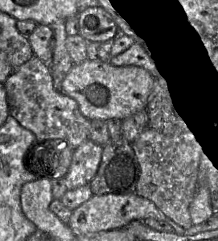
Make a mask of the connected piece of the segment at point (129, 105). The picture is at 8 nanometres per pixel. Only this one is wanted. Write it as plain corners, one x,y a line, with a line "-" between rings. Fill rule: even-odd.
85,61
74,64
62,82
62,93
73,98
81,113
89,120
124,120
146,109
152,90
154,75
137,66
114,66
109,62

